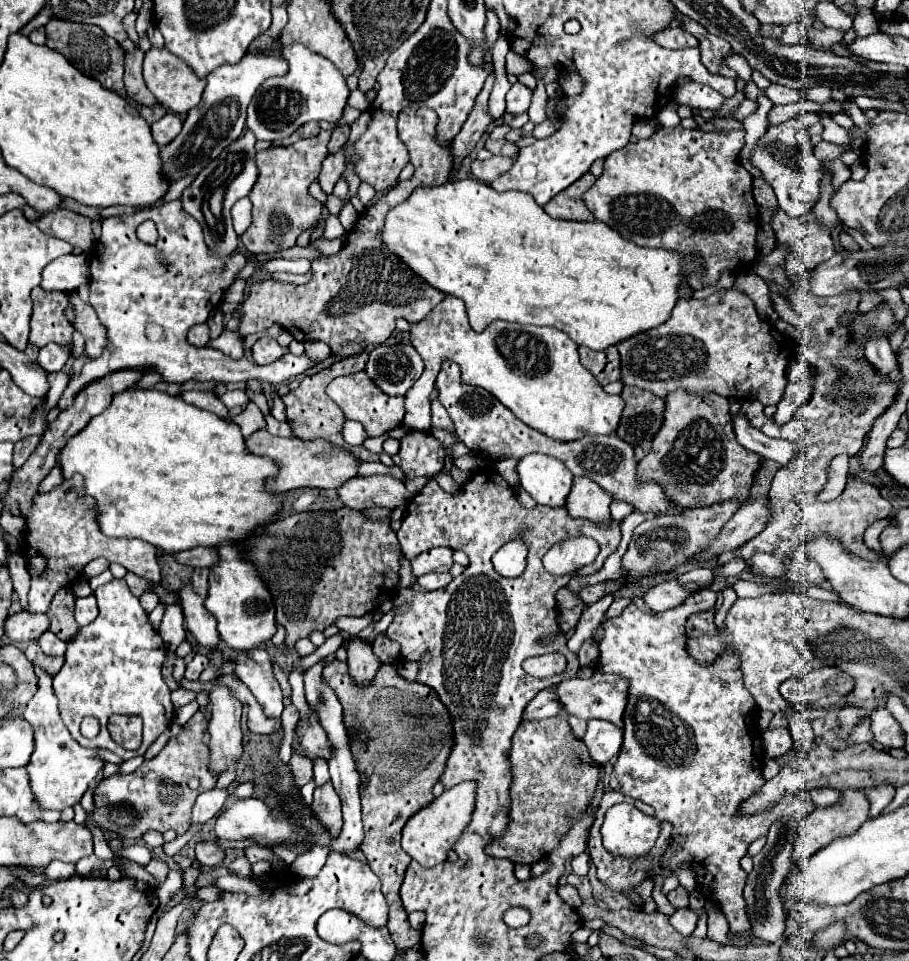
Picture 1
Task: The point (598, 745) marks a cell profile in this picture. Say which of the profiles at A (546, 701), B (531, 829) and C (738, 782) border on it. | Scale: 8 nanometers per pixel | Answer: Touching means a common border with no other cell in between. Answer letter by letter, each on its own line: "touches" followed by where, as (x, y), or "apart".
A: apart
B: touches (588, 753)
C: touches (621, 742)

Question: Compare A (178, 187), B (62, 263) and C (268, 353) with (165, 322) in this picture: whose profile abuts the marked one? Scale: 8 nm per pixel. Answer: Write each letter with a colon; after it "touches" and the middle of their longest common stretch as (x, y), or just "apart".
A: touches (169, 201)
B: touches (89, 269)
C: touches (271, 362)

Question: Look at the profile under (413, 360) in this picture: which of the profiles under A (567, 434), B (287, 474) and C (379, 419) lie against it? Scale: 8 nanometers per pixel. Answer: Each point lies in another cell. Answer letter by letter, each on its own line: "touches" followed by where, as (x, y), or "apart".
A: touches (421, 359)
B: apart
C: touches (379, 386)

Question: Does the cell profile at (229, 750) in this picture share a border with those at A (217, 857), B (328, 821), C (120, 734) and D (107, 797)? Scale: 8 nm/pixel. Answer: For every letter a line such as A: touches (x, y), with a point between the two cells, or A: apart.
A: apart
B: apart
C: apart
D: touches (210, 761)

